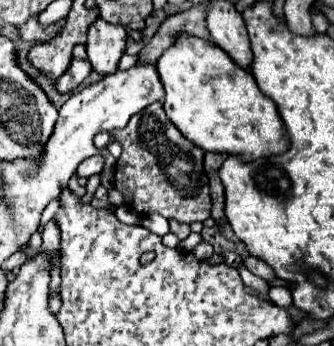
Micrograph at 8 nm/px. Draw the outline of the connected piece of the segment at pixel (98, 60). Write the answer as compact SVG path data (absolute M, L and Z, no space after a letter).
M101 17L89 25L87 31L87 57L93 69L101 75L117 71L117 63L125 51L125 29L111 25Z

